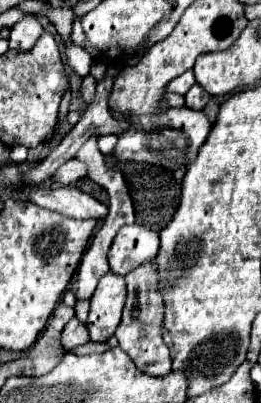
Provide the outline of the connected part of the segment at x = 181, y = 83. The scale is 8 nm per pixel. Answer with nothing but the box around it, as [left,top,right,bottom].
[165,69,196,95]

